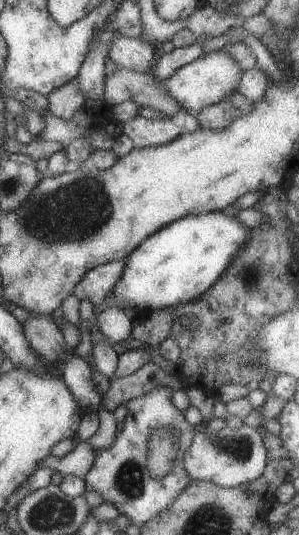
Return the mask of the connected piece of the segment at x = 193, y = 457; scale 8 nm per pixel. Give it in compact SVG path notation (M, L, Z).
M248 425L238 430L224 427L218 432L197 429L185 451L183 462L185 472L193 481L209 481L222 487L236 487L259 478L268 463L268 450L260 432Z

